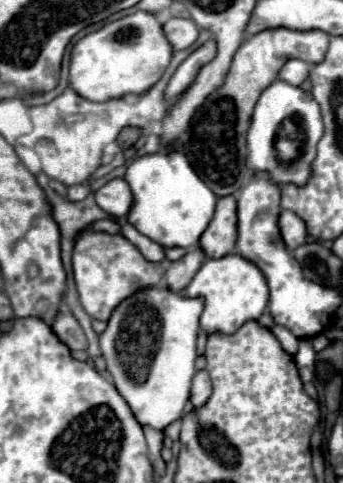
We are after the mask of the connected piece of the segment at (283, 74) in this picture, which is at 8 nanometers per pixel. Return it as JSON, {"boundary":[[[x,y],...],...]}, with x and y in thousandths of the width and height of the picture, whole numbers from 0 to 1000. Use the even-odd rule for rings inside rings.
{"boundary":[[[848,120],[848,124],[837,124],[831,137],[819,141],[813,161],[819,161],[819,166],[837,166],[843,174],[872,178],[872,174],[901,157],[901,145],[907,145],[907,133],[883,128],[883,124],[866,124],[866,120]]]}

